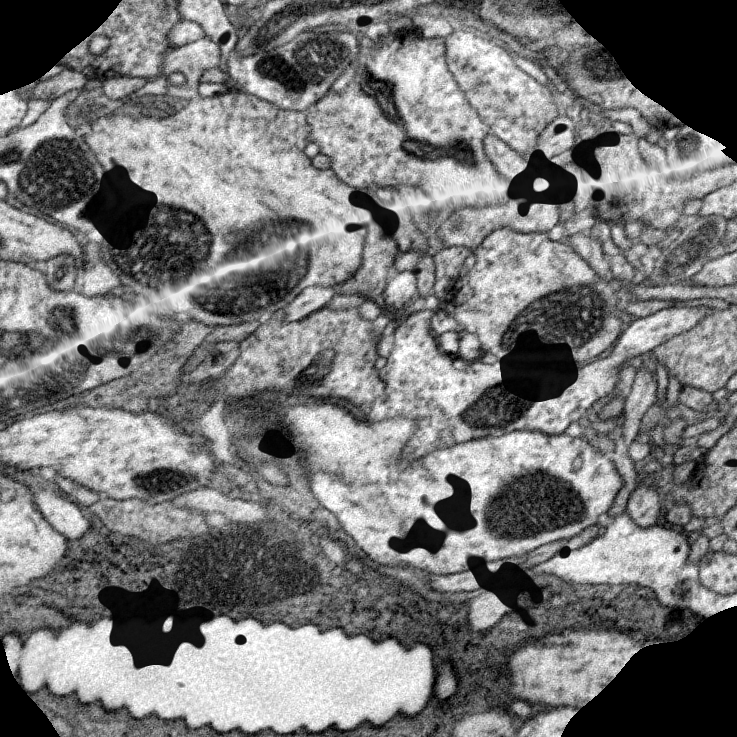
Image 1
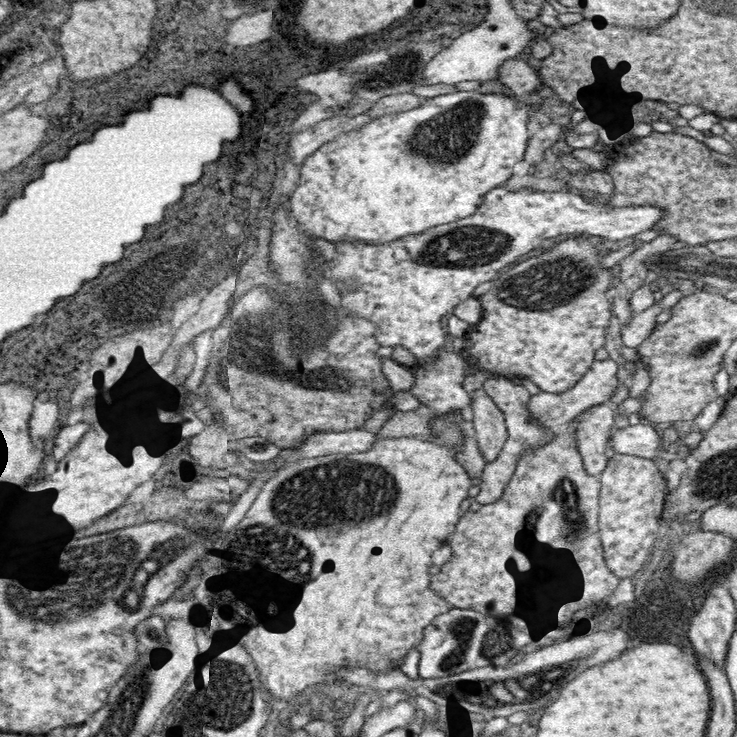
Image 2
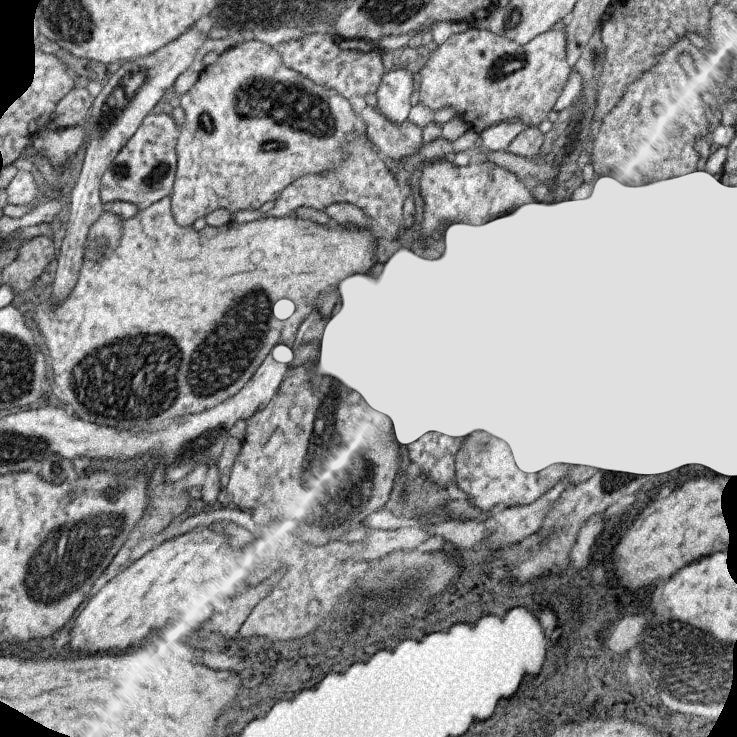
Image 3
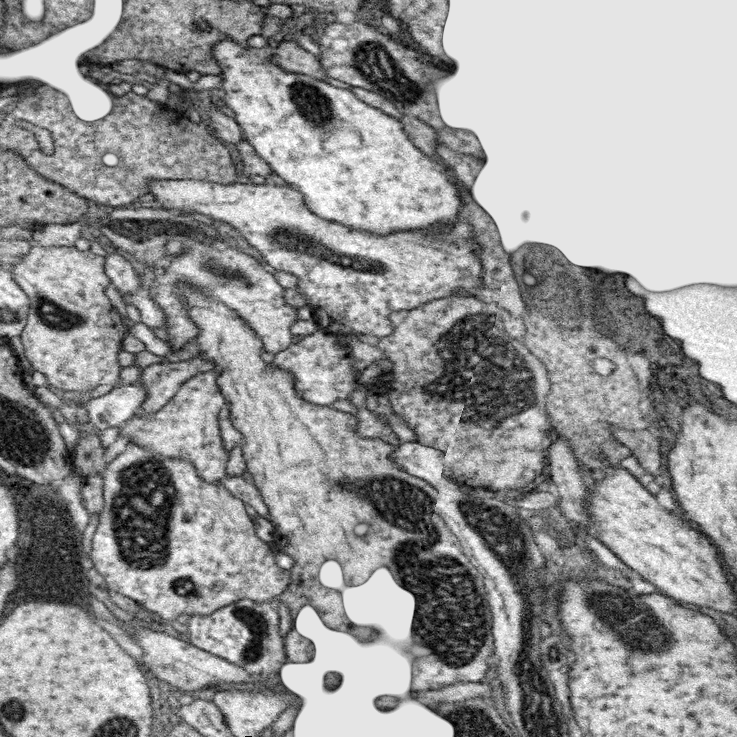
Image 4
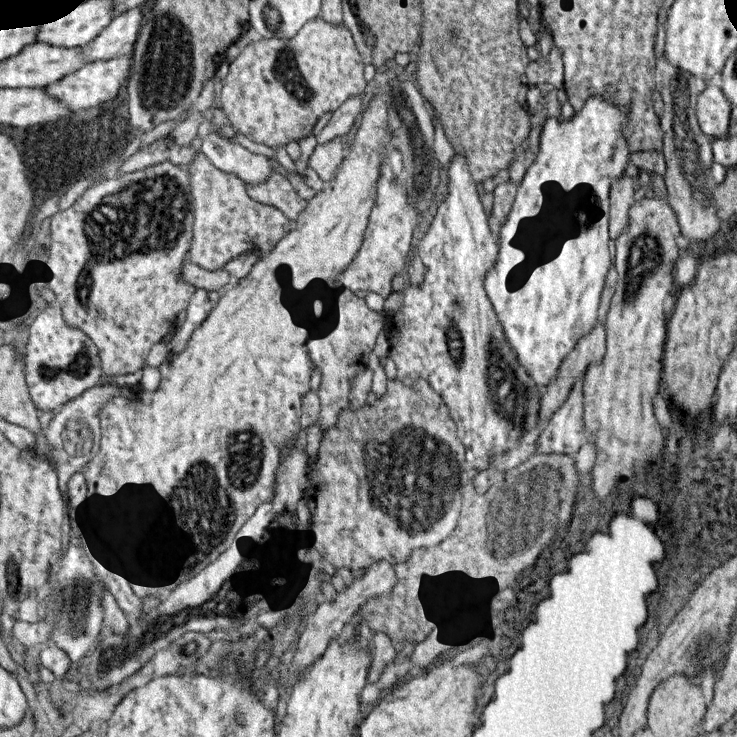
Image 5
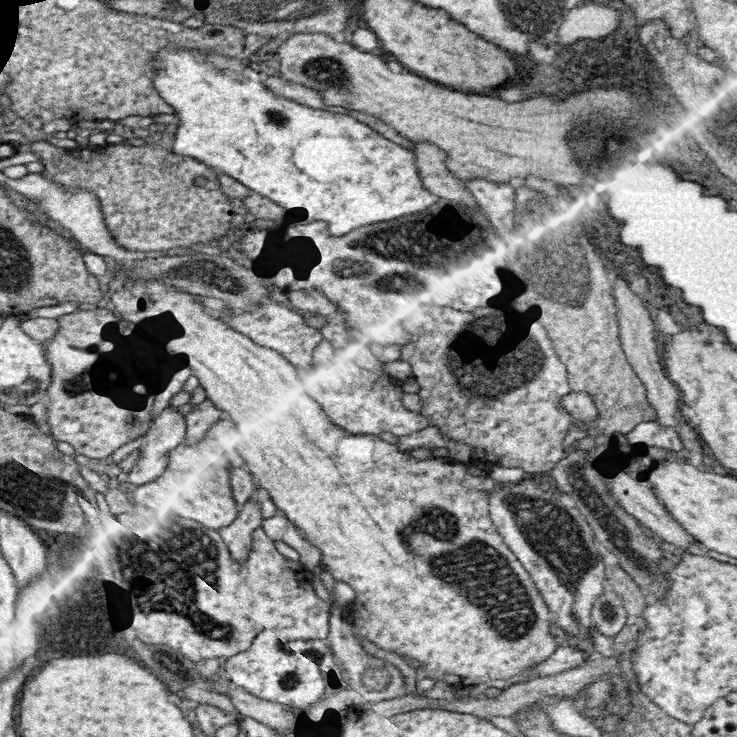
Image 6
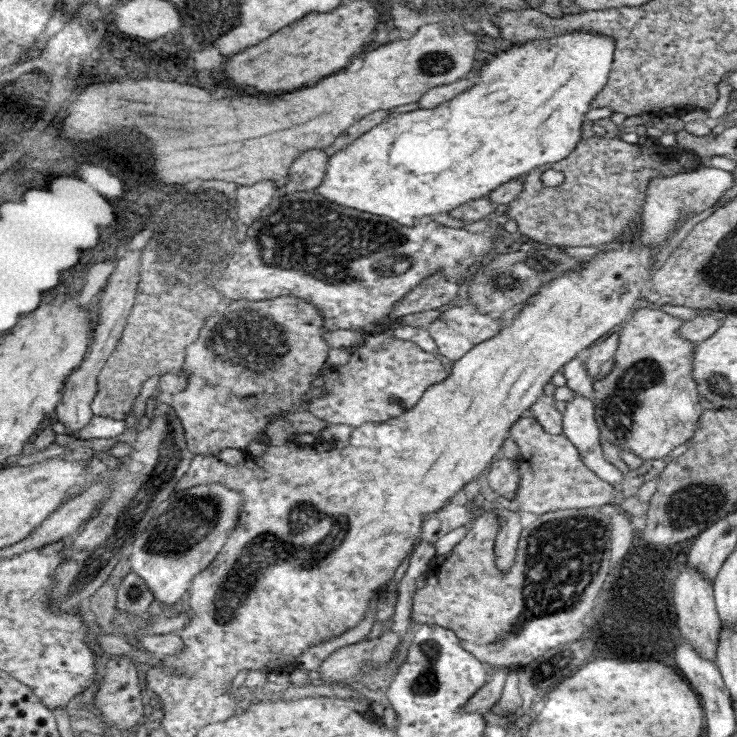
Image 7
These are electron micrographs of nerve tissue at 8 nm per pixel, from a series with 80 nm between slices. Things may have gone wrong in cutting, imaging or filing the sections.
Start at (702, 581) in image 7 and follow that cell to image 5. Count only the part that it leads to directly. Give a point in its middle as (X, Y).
(26, 107)

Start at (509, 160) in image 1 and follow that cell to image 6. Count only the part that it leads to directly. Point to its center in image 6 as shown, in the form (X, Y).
(197, 423)

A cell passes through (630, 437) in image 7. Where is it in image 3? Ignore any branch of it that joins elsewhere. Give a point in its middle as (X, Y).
(484, 77)

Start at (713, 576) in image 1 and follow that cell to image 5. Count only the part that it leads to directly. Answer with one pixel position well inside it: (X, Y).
(712, 113)

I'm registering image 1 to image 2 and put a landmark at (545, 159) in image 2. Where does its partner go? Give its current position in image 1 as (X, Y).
(614, 432)

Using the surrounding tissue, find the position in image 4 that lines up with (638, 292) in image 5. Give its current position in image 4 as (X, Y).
(400, 80)

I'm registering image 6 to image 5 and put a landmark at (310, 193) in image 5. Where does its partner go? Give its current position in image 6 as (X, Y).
(199, 388)

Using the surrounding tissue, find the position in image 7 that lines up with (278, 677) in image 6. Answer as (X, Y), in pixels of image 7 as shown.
(442, 680)

